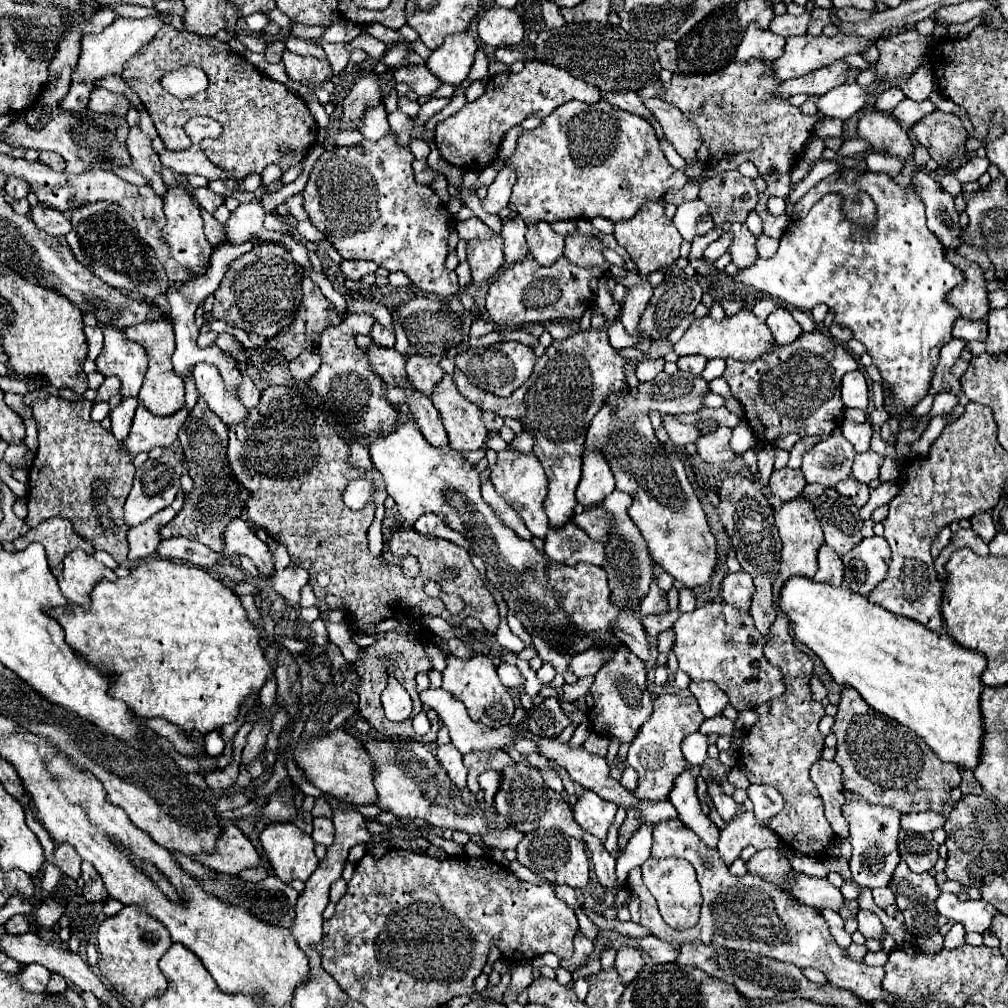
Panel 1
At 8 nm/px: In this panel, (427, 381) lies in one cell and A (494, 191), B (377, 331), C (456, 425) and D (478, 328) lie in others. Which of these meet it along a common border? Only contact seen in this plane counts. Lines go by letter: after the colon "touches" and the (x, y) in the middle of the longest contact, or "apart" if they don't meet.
A: apart
B: apart
C: touches (435, 386)
D: apart

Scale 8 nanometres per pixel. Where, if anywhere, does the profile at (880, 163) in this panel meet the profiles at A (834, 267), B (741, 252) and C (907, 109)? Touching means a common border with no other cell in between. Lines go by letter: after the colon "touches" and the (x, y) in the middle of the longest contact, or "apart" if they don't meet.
A: touches (880, 173)
B: apart
C: apart

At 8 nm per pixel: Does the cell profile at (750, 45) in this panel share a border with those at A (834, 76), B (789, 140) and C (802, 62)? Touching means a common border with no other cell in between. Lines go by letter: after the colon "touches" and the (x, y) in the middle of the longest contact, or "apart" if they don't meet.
A: apart
B: touches (754, 59)
C: touches (782, 52)

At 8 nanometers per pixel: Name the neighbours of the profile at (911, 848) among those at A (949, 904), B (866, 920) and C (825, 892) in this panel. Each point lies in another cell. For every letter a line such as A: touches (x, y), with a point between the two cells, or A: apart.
A: apart
B: apart
C: apart

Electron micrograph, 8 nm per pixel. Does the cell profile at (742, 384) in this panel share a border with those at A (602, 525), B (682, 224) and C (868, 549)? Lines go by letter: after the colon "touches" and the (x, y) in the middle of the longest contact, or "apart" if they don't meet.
A: apart
B: apart
C: apart

